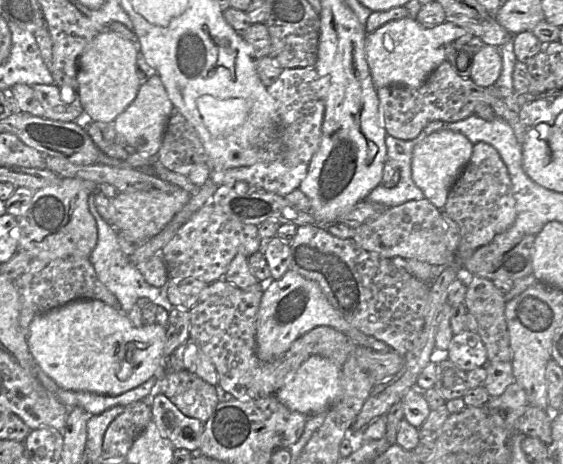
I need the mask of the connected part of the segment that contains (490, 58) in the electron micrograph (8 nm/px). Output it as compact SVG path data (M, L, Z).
M486 45L476 53L471 72L471 79L481 87L492 87L502 70L500 48Z

